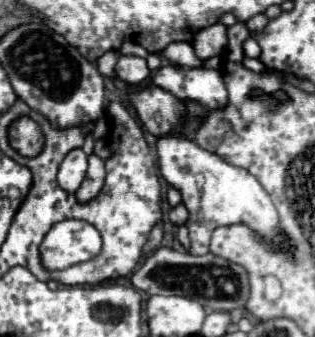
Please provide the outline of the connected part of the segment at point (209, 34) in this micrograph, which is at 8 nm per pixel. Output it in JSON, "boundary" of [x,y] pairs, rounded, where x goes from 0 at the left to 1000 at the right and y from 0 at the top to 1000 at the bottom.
{"boundary":[[[689,65],[663,83],[644,83],[613,125],[613,148],[632,172],[657,178],[670,166],[695,166],[721,136],[721,77]]]}

